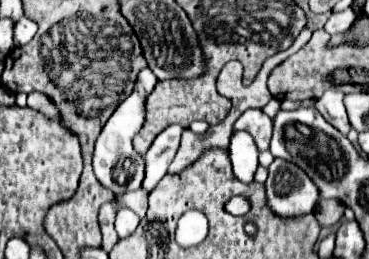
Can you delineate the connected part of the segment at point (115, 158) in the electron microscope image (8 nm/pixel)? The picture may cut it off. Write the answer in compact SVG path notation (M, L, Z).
M146 66L138 74L138 80L134 82L132 94L126 100L122 100L122 104L118 104L118 108L114 110L110 120L104 124L104 128L102 128L102 132L96 140L96 146L94 146L94 174L96 174L98 182L102 186L110 188L114 194L120 194L120 192L124 194L124 192L136 190L142 184L144 158L132 148L132 138L144 122L144 98L152 92L154 84L156 84L156 76Z

